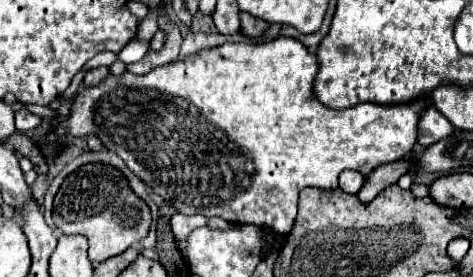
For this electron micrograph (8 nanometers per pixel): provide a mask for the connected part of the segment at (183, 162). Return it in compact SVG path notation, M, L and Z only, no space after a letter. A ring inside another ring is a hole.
M278 37L270 43L260 43L260 45L224 43L222 47L202 49L202 51L186 55L174 63L156 67L148 75L134 75L134 73L126 71L120 77L110 75L104 81L100 81L98 85L86 85L74 97L72 107L70 107L70 117L66 121L60 121L60 125L56 125L52 129L52 135L56 135L56 137L72 135L72 137L82 137L82 139L96 135L106 149L114 151L134 175L138 175L150 189L154 189L156 195L160 195L170 205L174 205L174 209L178 213L184 213L184 215L202 213L206 217L216 215L216 217L226 219L228 223L252 223L252 225L260 225L260 227L266 225L266 227L276 229L278 233L288 233L296 219L298 193L304 187L336 189L338 175L344 169L354 169L354 171L360 171L362 175L368 175L374 167L378 167L382 163L392 163L392 161L406 157L416 143L416 123L418 123L420 111L426 107L426 103L422 103L422 101L418 101L414 105L394 105L394 107L382 107L376 103L360 103L346 111L334 111L334 109L328 109L322 103L314 101L316 97L312 95L312 81L316 77L316 71L318 71L316 55L308 53L308 49L292 37Z

